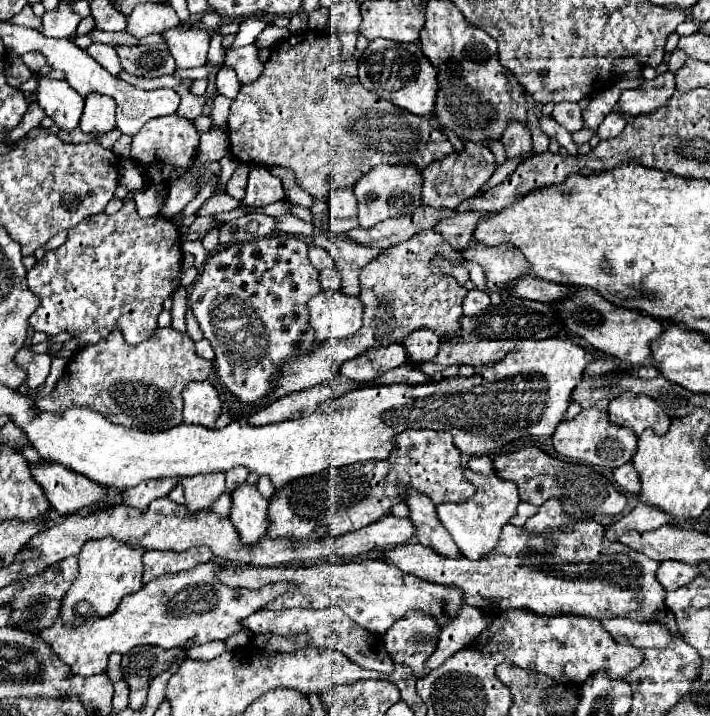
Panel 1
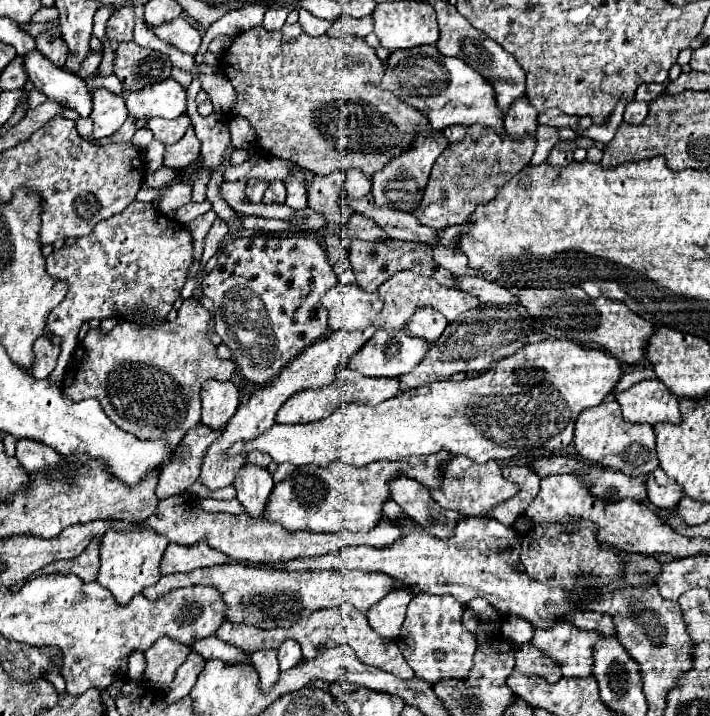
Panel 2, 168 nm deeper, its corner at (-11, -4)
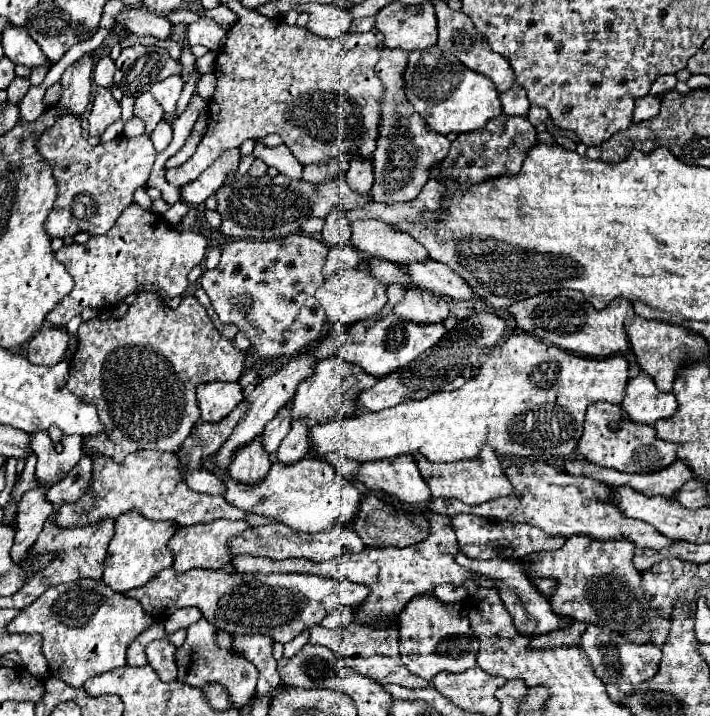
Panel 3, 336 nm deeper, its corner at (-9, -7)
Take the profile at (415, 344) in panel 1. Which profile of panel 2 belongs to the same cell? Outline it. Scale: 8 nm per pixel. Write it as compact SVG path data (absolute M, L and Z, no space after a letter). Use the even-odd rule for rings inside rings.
M417 309L411 317L411 321L407 321L407 331L415 337L427 339L431 345L433 341L439 339L439 335L447 327L447 323L449 321L441 313L435 313L435 309Z

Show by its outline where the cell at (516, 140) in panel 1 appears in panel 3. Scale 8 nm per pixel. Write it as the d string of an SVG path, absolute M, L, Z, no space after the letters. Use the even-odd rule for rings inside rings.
M513 84L513 88L505 94L499 94L503 104L505 116L527 116L529 112L529 100L525 96L525 90L519 84Z

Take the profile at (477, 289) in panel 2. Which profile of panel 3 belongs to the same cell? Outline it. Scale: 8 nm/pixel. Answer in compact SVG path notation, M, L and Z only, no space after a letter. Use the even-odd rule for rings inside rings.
M429 260L421 264L409 264L407 268L411 270L409 276L413 280L413 286L417 288L425 288L437 296L449 296L453 300L475 300L477 298L473 288L465 280L461 280L457 272L453 272L441 262Z

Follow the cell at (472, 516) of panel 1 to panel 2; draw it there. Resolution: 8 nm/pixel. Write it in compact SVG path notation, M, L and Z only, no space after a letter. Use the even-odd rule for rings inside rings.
M451 457L443 467L443 481L439 487L431 489L431 497L445 509L457 509L463 511L467 517L481 517L481 513L489 511L491 507L511 499L519 493L519 487L511 481L507 481L501 475L501 465L497 461L487 461L483 465L477 465L475 461L467 457Z

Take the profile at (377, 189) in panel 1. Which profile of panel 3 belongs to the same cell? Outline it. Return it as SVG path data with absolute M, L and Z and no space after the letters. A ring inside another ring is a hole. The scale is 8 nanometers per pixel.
M383 48L381 58L375 66L375 74L385 84L385 98L383 98L383 120L381 120L381 140L377 142L377 152L373 154L373 172L375 184L371 188L373 202L395 204L395 202L409 202L413 200L423 184L429 178L429 170L433 164L441 162L449 152L447 136L433 132L427 128L425 120L417 114L413 104L403 94L401 74L405 68L407 52Z

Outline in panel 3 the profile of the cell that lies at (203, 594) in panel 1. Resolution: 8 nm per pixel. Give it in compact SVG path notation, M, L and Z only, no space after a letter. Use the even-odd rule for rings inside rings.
M75 580L67 584L49 586L33 604L25 606L7 626L5 630L9 634L39 634L43 638L41 650L45 660L49 662L49 672L63 680L65 684L73 688L81 688L89 678L99 676L103 672L111 672L115 668L121 668L127 664L125 650L127 646L149 626L153 624L153 616L141 608L141 604L135 598L121 596L117 592L111 592L109 586L105 586L101 580Z

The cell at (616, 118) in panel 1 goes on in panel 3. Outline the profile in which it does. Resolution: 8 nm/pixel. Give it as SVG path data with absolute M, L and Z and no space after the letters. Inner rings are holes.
M645 96L645 98L637 100L635 110L633 110L633 122L645 122L645 120L657 116L657 112L659 112L659 102L661 102L661 100L655 98L655 96Z

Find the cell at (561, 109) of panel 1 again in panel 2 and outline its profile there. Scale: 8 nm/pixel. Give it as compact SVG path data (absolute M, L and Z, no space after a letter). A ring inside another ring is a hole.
M549 109L543 111L539 115L539 125L549 125L549 127L571 127L577 129L577 121L579 117L571 117L571 115L563 115L559 109Z

